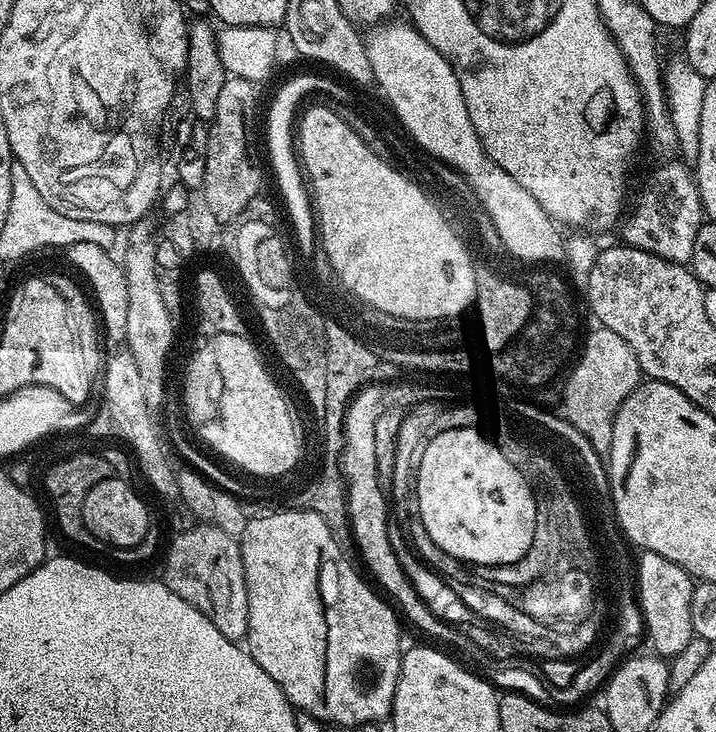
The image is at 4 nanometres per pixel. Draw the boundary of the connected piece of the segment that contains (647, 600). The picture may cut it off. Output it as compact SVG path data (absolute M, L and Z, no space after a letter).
M641 551L638 556L638 605L643 613L646 637L652 643L651 651L661 658L673 658L684 650L694 633L690 618L693 577L685 568L653 552Z

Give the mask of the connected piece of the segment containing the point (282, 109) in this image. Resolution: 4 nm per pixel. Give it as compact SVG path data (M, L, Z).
M302 74L288 79L277 90L270 104L268 116L266 118L266 144L268 146L268 154L270 156L270 162L274 170L276 182L280 188L290 216L288 218L290 226L298 226L298 232L300 232L299 235L302 244L298 250L308 250L308 248L310 248L310 218L308 218L306 202L304 202L304 196L302 196L302 190L300 190L298 174L296 174L296 168L294 168L294 160L292 160L293 154L290 154L290 147L292 144L288 144L288 139L294 135L296 117L301 107L300 102L304 97L316 90L325 90L328 95L333 97L332 100L335 103L349 103L351 101L349 92L342 85L322 76Z

